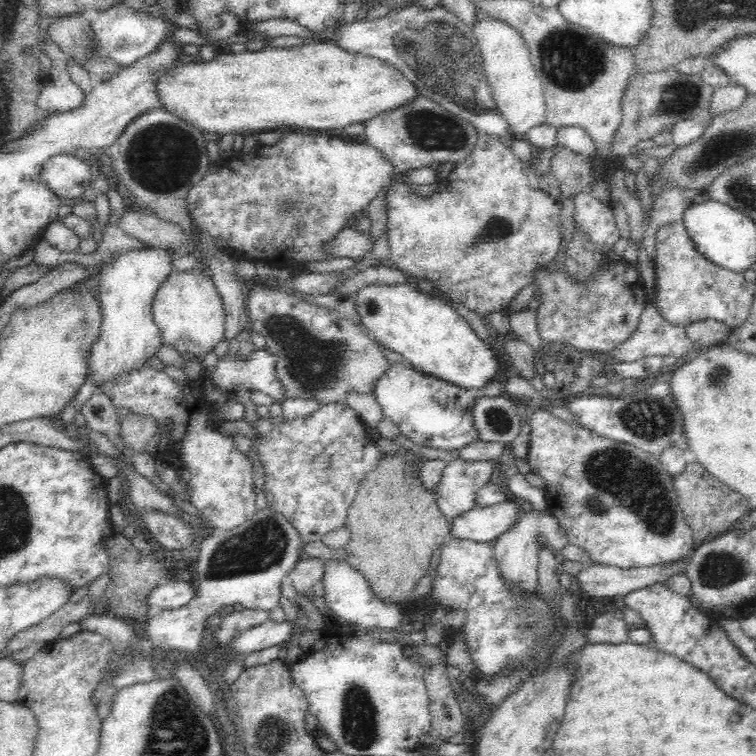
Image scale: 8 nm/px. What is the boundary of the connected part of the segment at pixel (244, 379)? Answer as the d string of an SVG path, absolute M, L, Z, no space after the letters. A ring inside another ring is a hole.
M256 349L249 356L231 358L226 353L218 359L215 372L211 375L213 384L222 391L230 392L234 386L244 386L248 390L260 390L276 400L286 398L284 383L276 373L278 354Z

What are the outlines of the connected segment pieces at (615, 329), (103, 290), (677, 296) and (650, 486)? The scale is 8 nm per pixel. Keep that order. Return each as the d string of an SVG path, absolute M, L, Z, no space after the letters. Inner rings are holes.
M625 260L602 262L602 274L592 280L592 284L579 286L568 275L564 268L548 269L547 266L540 268L534 280L534 286L537 290L535 294L539 296L540 305L536 309L536 322L538 332L543 341L550 343L559 343L563 345L574 345L578 349L584 351L596 350L612 354L612 350L616 346L620 346L622 342L630 340L632 334L638 330L640 316L644 306L647 304L646 288L640 281L640 275L636 271L635 264L626 262Z
M147 247L144 249L132 249L126 253L118 254L110 264L102 266L100 270L100 275L98 278L93 279L93 284L97 285L98 297L100 297L100 303L102 303L102 334L98 338L98 342L92 347L92 352L90 352L89 364L90 364L90 382L94 384L95 392L108 395L112 392L112 382L118 380L118 378L126 377L127 375L132 375L133 373L142 371L143 369L153 367L157 364L156 362L156 352L160 350L162 346L162 335L160 334L160 329L158 325L153 321L153 300L154 295L158 292L160 285L163 283L163 280L166 280L166 277L172 272L172 252L162 250L161 248Z
M684 220L664 224L656 230L652 267L654 267L656 277L656 286L654 287L656 302L654 304L660 309L660 313L670 320L670 323L685 327L690 321L714 318L733 329L747 319L755 297L754 282L746 279L743 273L731 271L708 260L696 247Z
M539 407L539 409L536 409L532 414L529 424L531 428L529 432L529 450L523 465L527 471L535 473L544 479L544 490L546 491L547 502L546 511L556 516L559 526L564 530L569 542L586 551L588 559L590 559L592 564L628 569L675 562L692 553L692 550L696 546L692 529L690 529L685 522L683 510L680 508L679 502L677 501L674 480L672 480L672 476L670 476L668 471L664 472L657 455L648 454L630 444L624 444L616 442L615 440L610 440L609 438L604 438L597 432L586 428L584 425L578 426L578 424L573 424L572 420L570 420L567 415L567 412L558 410L548 411Z

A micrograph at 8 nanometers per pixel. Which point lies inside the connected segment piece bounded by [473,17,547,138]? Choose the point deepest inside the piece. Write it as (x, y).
(516, 88)

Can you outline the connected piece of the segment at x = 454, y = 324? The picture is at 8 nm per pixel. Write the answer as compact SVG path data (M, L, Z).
M408 283L396 285L370 284L358 291L358 313L367 332L373 334L382 345L403 356L412 366L427 375L436 376L472 392L494 381L502 368L502 360L494 354L489 340L481 340L466 320L447 301L432 298Z

